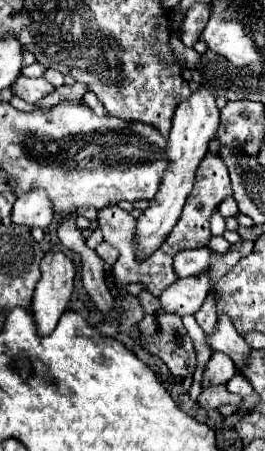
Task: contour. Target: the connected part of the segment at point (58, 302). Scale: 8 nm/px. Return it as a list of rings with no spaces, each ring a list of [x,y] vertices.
[[[45,253],[41,261],[41,279],[33,295],[33,321],[39,335],[49,335],[59,317],[69,309],[73,293],[75,263],[63,253]]]

